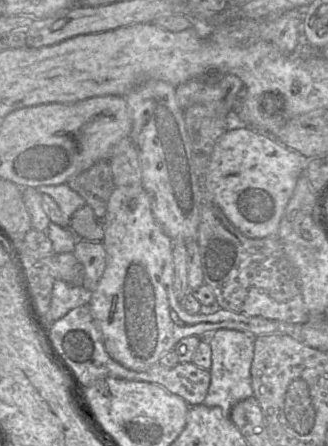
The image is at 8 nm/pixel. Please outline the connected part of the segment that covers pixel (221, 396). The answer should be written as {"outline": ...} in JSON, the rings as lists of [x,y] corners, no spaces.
{"outline":[[[218,329],[212,337],[201,338],[211,347],[212,363],[209,368],[211,380],[204,404],[208,407],[220,407],[229,415],[231,408],[241,400],[254,396],[250,368],[253,359],[254,337],[232,329]]]}

